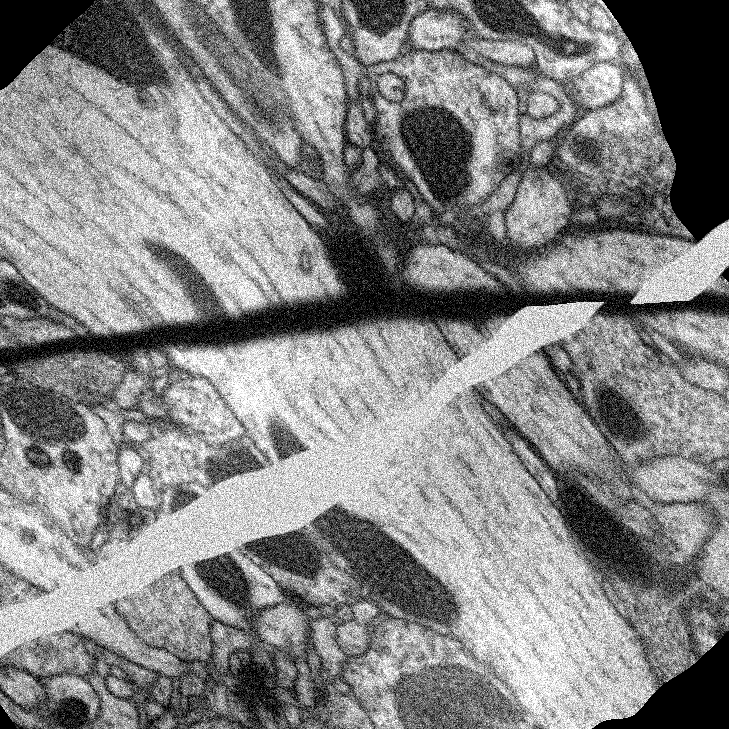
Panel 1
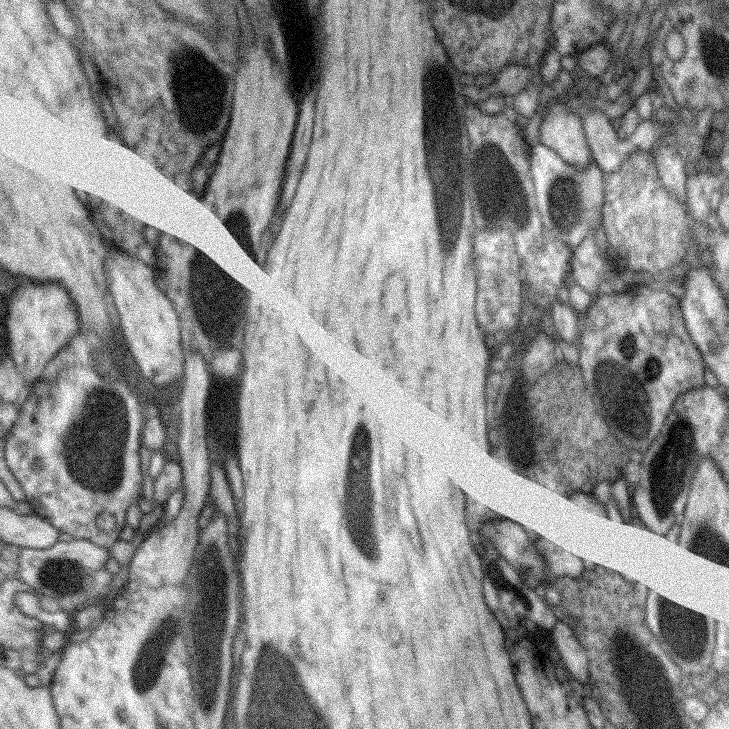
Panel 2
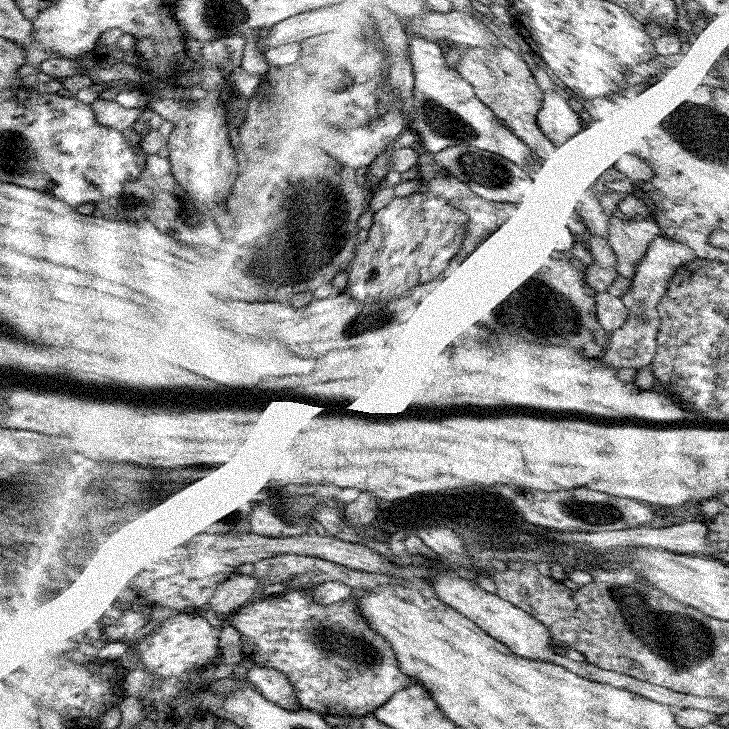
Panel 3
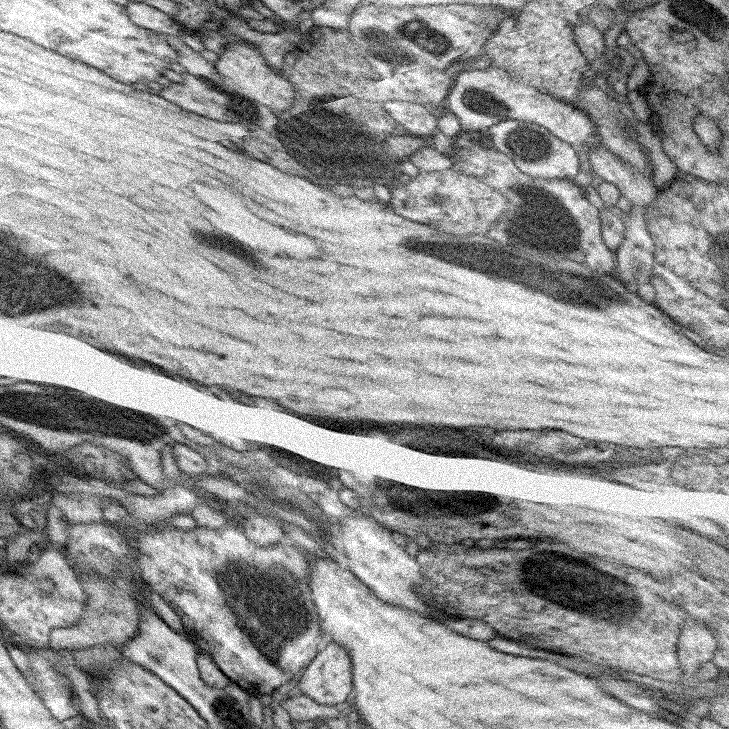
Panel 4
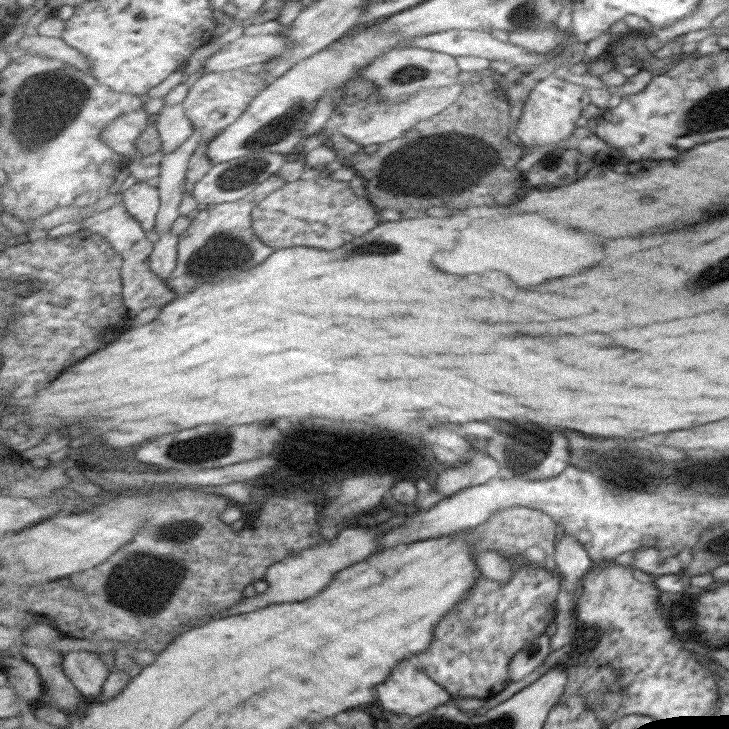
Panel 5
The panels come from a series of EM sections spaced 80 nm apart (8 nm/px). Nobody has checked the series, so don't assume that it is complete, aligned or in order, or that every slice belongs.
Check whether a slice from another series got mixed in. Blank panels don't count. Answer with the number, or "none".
none

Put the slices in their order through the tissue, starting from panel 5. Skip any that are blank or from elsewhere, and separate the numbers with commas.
5, 3, 4, 2, 1

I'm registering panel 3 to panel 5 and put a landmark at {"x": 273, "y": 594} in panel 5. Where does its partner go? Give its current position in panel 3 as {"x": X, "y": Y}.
{"x": 552, "y": 656}

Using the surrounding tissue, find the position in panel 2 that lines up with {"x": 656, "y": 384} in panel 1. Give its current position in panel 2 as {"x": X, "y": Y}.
{"x": 130, "y": 71}

